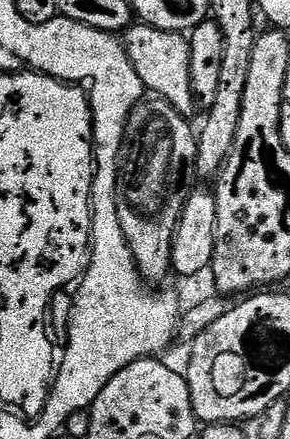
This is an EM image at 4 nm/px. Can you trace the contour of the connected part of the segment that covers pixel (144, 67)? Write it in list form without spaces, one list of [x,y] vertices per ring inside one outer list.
[[[134,24],[125,31],[124,45],[128,60],[132,60],[132,68],[136,68],[136,76],[140,76],[143,87],[151,95],[165,98],[176,112],[187,116],[193,115],[196,99],[190,79],[189,37],[182,32]]]

